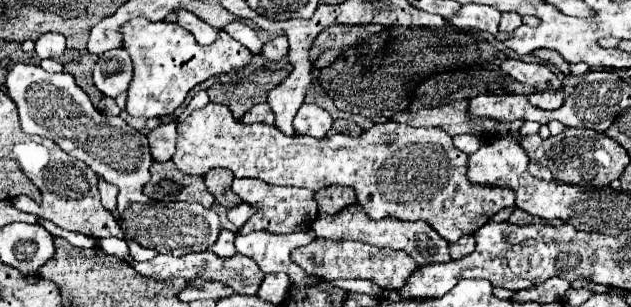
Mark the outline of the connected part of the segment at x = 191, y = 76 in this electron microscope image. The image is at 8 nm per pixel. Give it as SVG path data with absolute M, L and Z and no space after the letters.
M137 17L123 25L123 47L129 51L133 59L133 81L127 91L127 113L133 117L163 117L173 113L197 83L209 79L211 75L227 73L233 69L241 69L251 63L251 51L235 41L225 31L219 33L219 39L209 45L197 45L195 37L183 29L179 23L159 21L153 23L149 19Z

